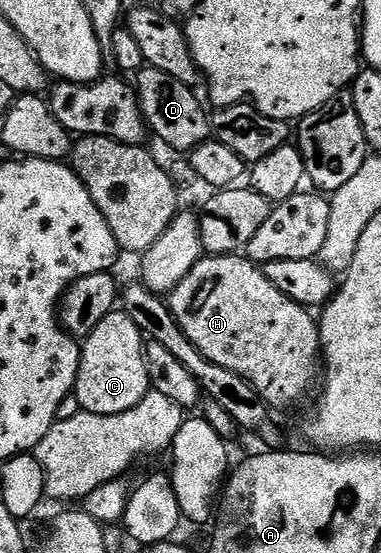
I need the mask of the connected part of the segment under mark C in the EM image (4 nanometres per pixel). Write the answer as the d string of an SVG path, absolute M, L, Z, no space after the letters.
M125 311L110 313L98 324L93 337L85 338L76 386L78 401L92 415L120 415L141 403L151 389L142 329Z

